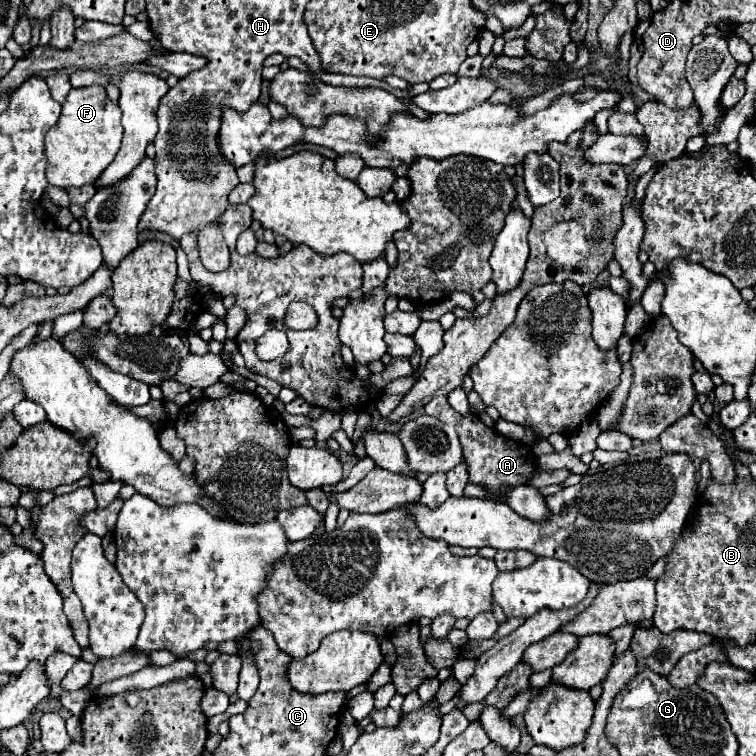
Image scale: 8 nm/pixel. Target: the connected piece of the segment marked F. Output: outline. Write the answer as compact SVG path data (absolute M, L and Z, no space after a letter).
M104 86L72 88L62 104L62 114L56 126L46 134L44 154L48 158L48 182L58 188L94 184L120 148L120 114L120 106L108 100Z

